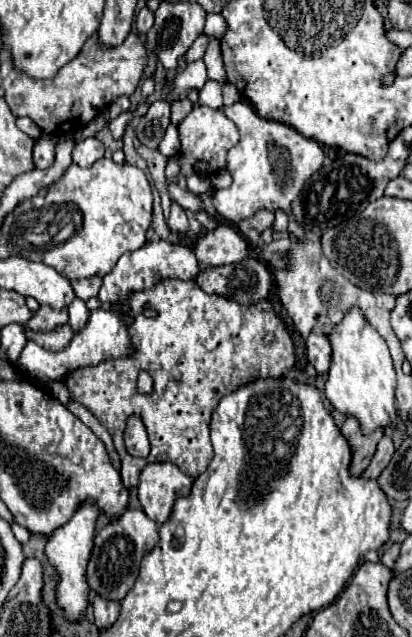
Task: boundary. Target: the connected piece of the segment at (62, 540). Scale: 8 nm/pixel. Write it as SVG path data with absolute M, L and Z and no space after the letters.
M86 502L84 506L80 506L80 510L74 514L74 518L58 528L48 544L46 544L46 554L52 566L56 566L56 570L60 572L60 584L58 584L58 604L66 610L68 618L78 618L82 616L84 608L86 608L86 598L88 598L88 584L84 580L84 568L88 564L88 556L92 550L92 538L94 538L94 524L96 518L100 516L100 510L96 508L96 504Z

